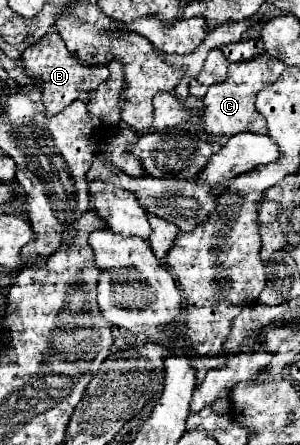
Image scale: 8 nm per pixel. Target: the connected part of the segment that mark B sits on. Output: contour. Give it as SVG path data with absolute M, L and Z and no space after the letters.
M54 33L44 35L42 41L38 41L34 47L28 47L22 53L22 61L24 61L26 75L34 79L38 89L42 89L42 103L46 107L44 111L46 117L60 113L66 105L80 99L82 93L96 91L98 85L108 79L108 67L86 67L78 63L70 53L66 53L66 45Z

